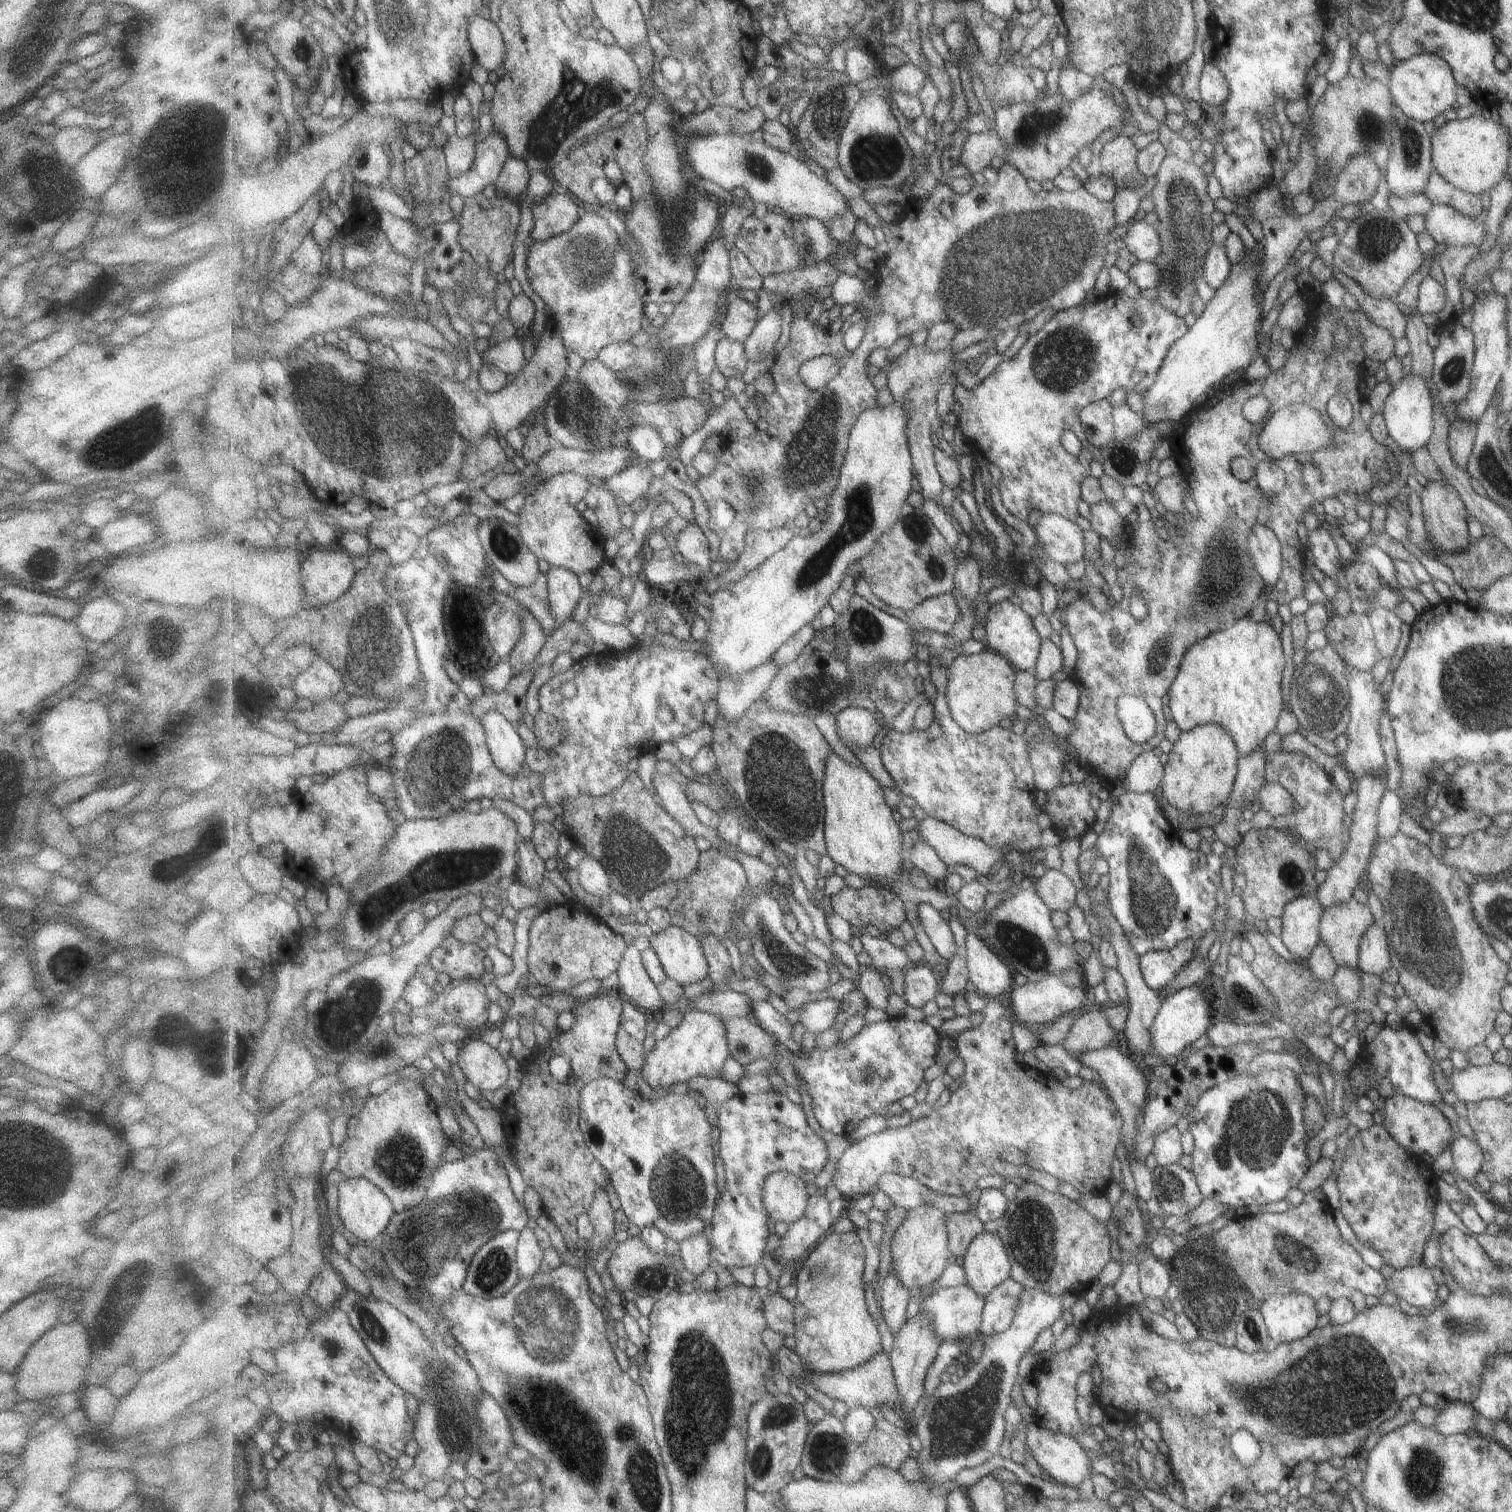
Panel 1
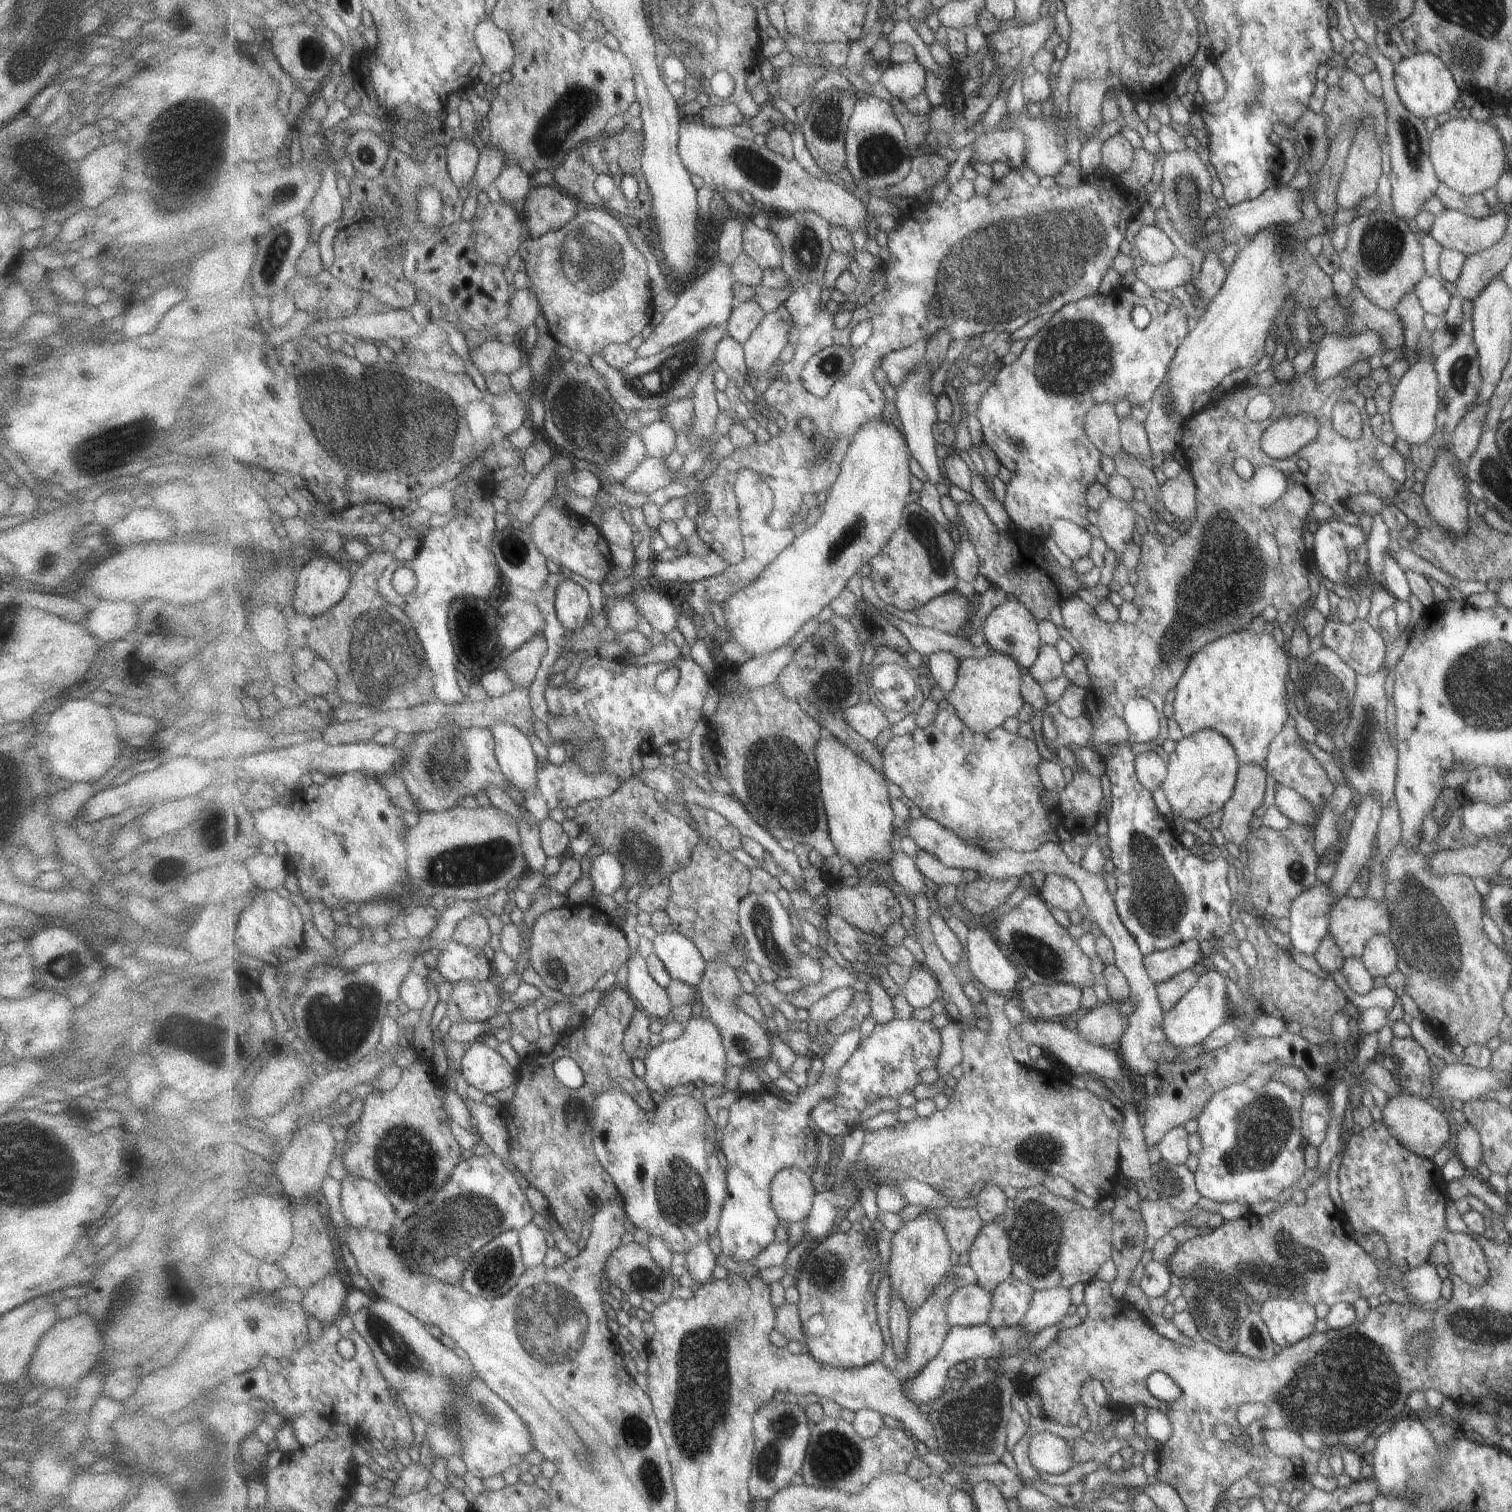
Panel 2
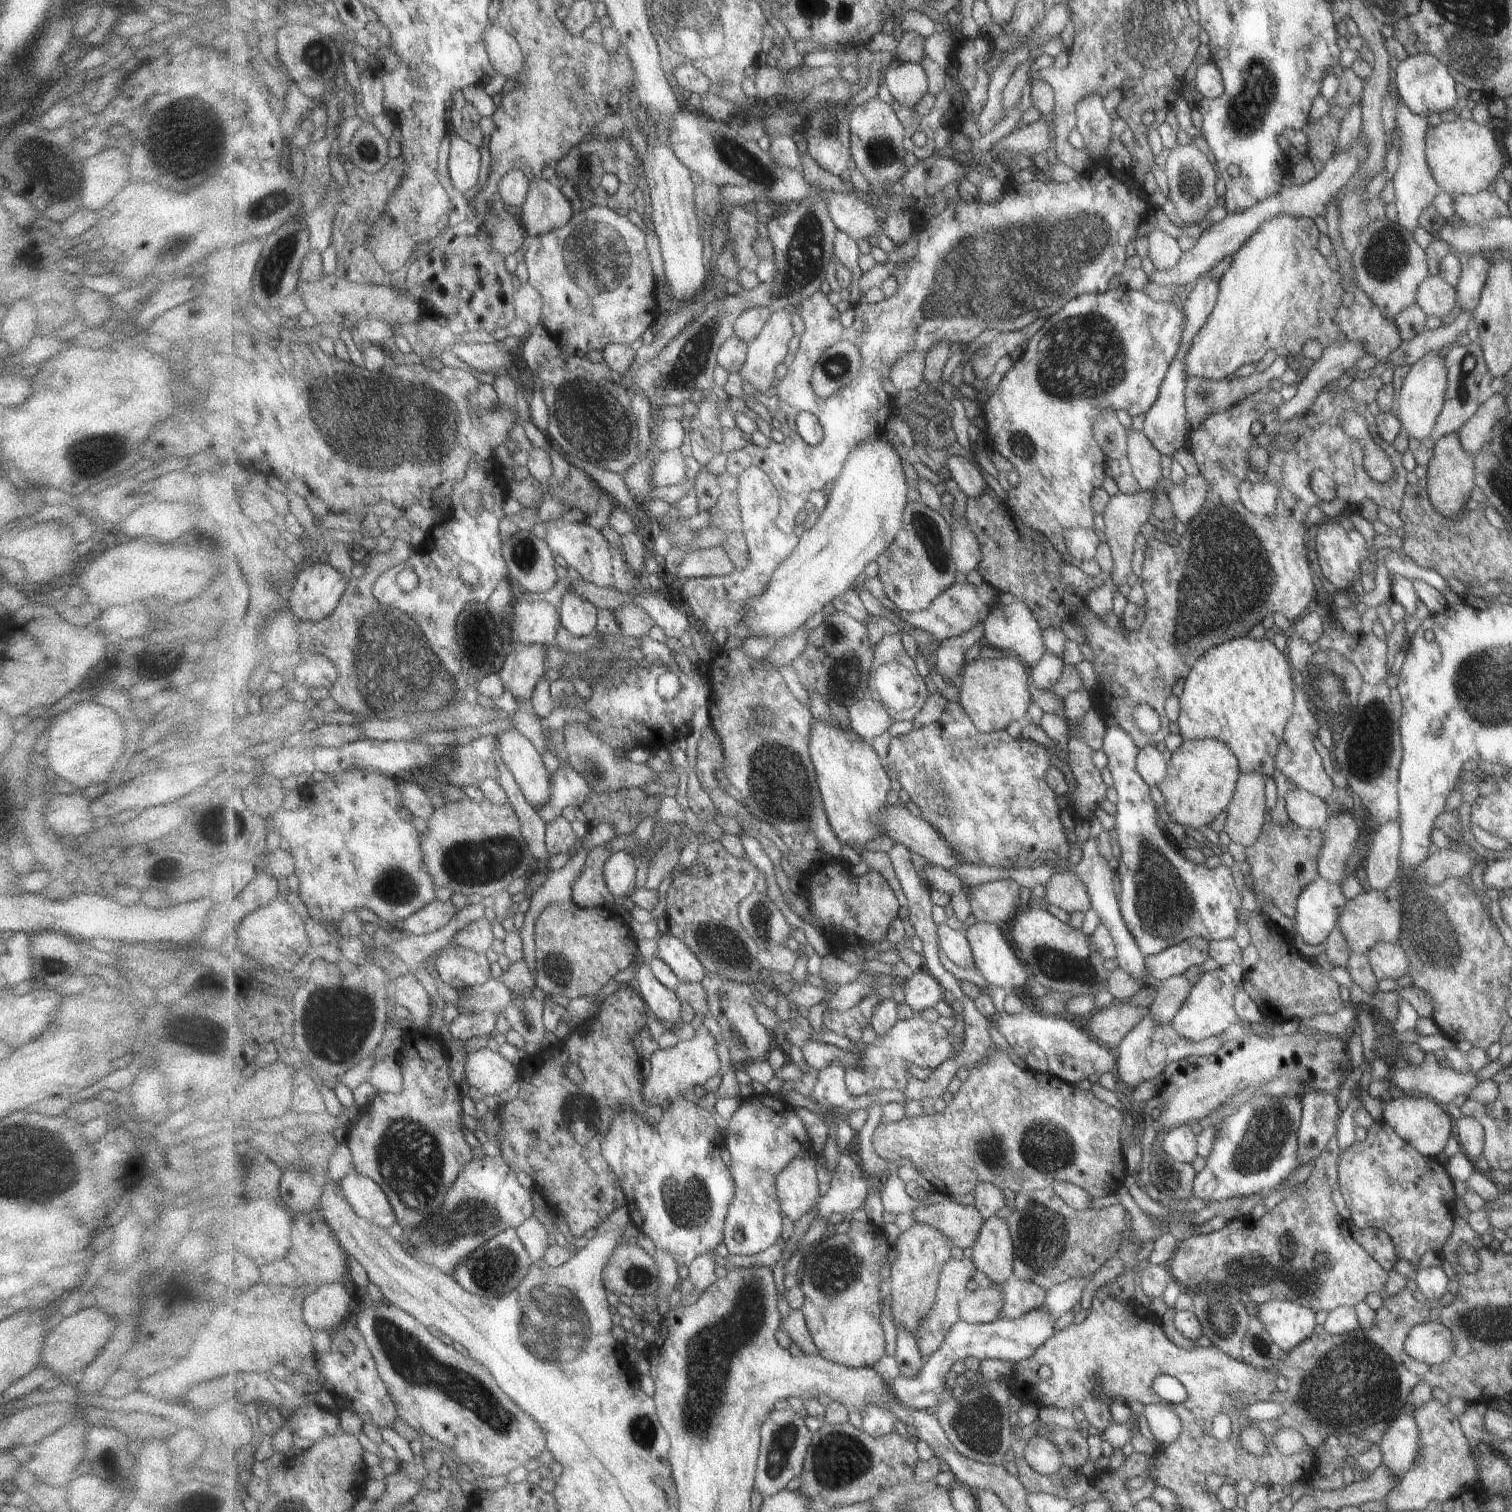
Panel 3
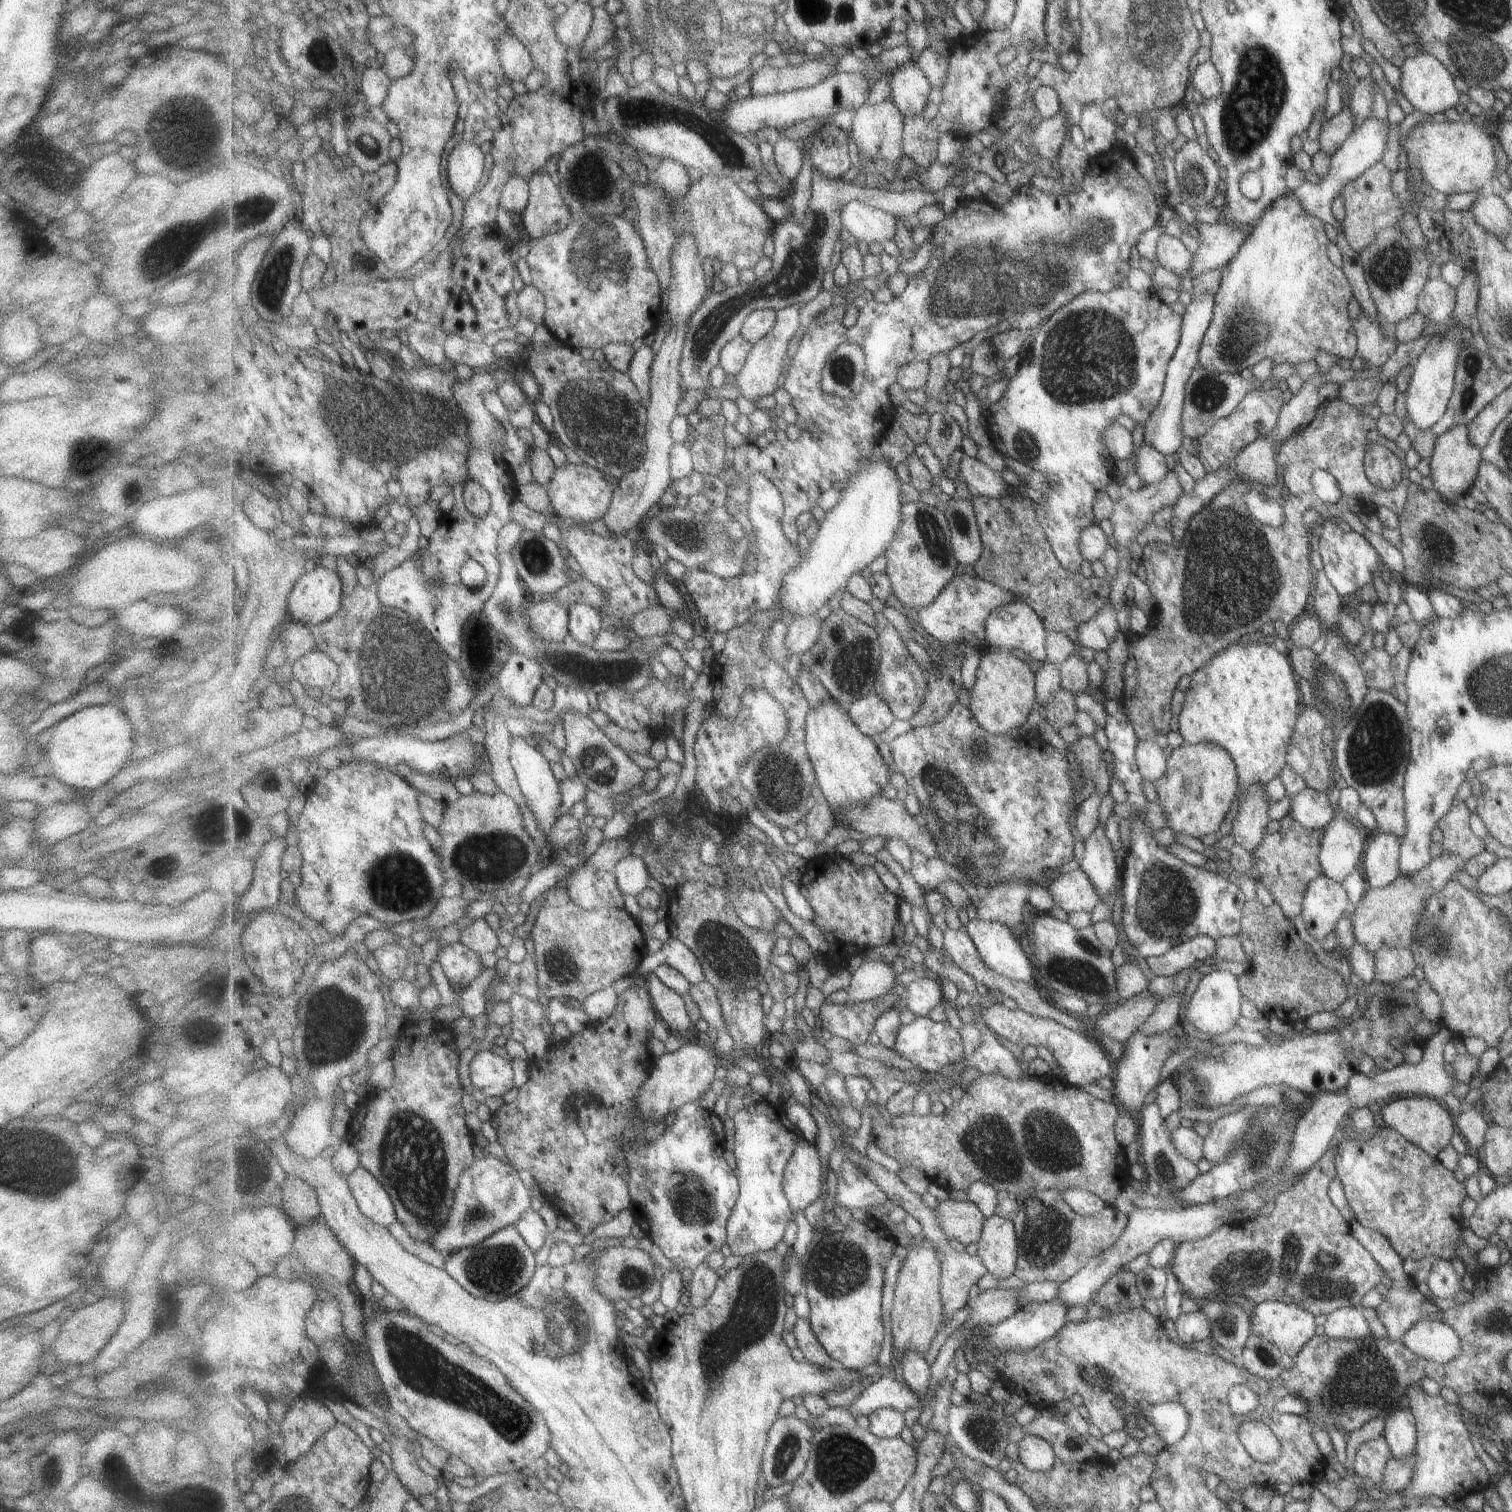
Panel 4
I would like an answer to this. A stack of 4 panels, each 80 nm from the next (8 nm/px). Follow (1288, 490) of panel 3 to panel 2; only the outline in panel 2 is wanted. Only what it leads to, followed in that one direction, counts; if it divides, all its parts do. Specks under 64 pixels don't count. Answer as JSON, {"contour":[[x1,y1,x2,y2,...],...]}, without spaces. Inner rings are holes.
{"contour":[[1309,366,1309,368,1303,373,1295,373,1294,376,1286,382,1282,382,1283,380,1275,380,1275,382,1267,388,1254,383,1242,383,1226,393,1223,392,1223,394,1218,397,1217,400,1211,404,1211,406,1207,406,1207,408,1201,410,1201,412,1193,413,1192,415,1190,414,1188,417,1186,417,1183,420,1183,424,1181,424,1181,438,1178,439,1177,448,1175,448,1175,450,1179,450,1181,452,1181,455,1185,460,1185,466,1189,468,1187,472,1189,472,1189,476,1191,476,1191,478,1193,478,1193,482,1195,482,1195,516,1193,516,1193,522,1189,524,1189,528,1187,528,1187,530,1185,530,1183,533,1173,535,1173,542,1171,542,1169,546,1165,544,1149,544,1151,533,1149,533,1148,530,1144,535,1136,538,1140,552,1136,566,1133,569,1137,575,1137,582,1135,582,1133,585,1134,596,1131,599,1131,604,1139,609,1139,617,1137,620,1132,623,1126,623,1120,620,1120,618,1117,618,1115,622,1103,622,1103,620,1100,620,1099,616,1097,616,1095,608,1087,604,1085,600,1081,600,1081,598,1078,597,1069,597,1068,600,1065,600,1060,604,1060,613,1063,619,1063,626,1067,631,1069,631,1069,633,1071,633,1071,636,1077,642,1079,642,1079,644,1081,644,1081,648,1083,650,1080,656,1085,663,1085,668,1087,668,1087,674,1089,674,1089,696,1087,696,1087,706,1089,706,1089,708,1097,708,1097,710,1091,714,1091,717,1089,717,1089,722,1091,722,1091,726,1093,726,1093,740,1087,744,1087,747,1093,750,1093,752,1102,758,1103,761,1105,761,1108,756,1111,756,1111,750,1113,750,1117,744,1128,743,1127,726,1125,724,1125,720,1123,720,1123,712,1125,711,1125,702,1127,702,1127,698,1140,697,1147,700,1153,706,1153,708,1155,708,1158,716,1158,734,1155,736,1155,738,1149,740,1149,742,1134,743,1131,746,1131,752,1137,756,1145,751,1154,751,1157,746,1159,746,1159,744,1165,740,1165,738,1168,738,1167,730,1165,730,1165,720,1167,720,1167,718,1164,716,1163,710,1161,709,1161,706,1163,706,1163,698,1165,698,1167,690,1169,690,1169,688,1173,688,1173,686,1175,686,1177,683,1177,680,1181,679,1183,672,1186,671,1187,664,1189,663,1191,654,1193,652,1197,652,1197,650,1202,648,1205,644,1207,644,1207,642,1212,642,1215,640,1215,638,1219,638,1219,636,1225,636,1225,634,1230,634,1235,630,1239,630,1239,628,1248,627,1251,620,1253,620,1255,616,1259,615,1266,606,1273,606,1276,611,1285,610,1285,612,1287,612,1291,618,1291,614,1293,614,1295,610,1299,610,1299,608,1301,608,1301,606,1303,606,1303,604,1305,604,1305,602,1311,598,1309,584,1307,584,1307,566,1305,566,1305,558,1303,558,1303,556,1305,556,1305,554,1303,554,1303,552,1305,552,1305,548,1303,542,1299,542,1299,528,1304,528,1306,526,1306,523,1309,519,1308,512,1314,503,1321,502,1328,505,1329,498,1331,498,1331,500,1333,500,1333,498,1337,498,1338,501,1343,503,1346,498,1349,498,1349,496,1358,494,1374,494,1383,500,1383,506,1387,505,1388,503,1393,503,1393,496,1395,496,1395,494,1402,488,1403,482,1406,479,1404,476,1404,458,1394,450,1393,446,1382,444,1379,442,1379,440,1377,440,1377,438,1375,438,1375,436,1373,436,1369,426,1370,417,1364,412,1364,403,1366,400,1363,399,1363,396,1360,396,1356,392,1355,384,1353,384,1353,382,1351,382,1351,380,1348,378,1348,371,1349,368,1345,368,1343,372,1339,372,1339,374,1337,374,1337,378,1333,378,1333,380,1331,380,1331,382,1335,382,1335,386,1337,386,1337,388,1333,388,1333,392,1329,392,1329,396,1325,396,1325,398,1327,398,1327,400,1331,398,1331,402,1329,402,1328,405,1329,408,1332,407,1335,400,1351,402,1353,406,1355,406,1355,409,1360,413,1360,418,1362,419,1361,436,1359,436,1359,438,1355,438,1355,440,1352,440,1353,442,1351,442,1351,440,1339,440,1339,436,1337,436,1337,452,1329,452,1329,454,1333,454,1333,458,1331,458,1331,456,1323,456,1323,454,1327,454,1327,452,1296,452,1292,456,1286,457,1285,459,1271,459,1265,456,1265,454,1262,454,1259,448,1259,436,1261,436,1261,432,1263,432,1263,430,1265,430,1269,424,1271,424,1271,418,1267,418,1267,420,1263,420,1261,422,1249,422,1249,420,1245,418,1244,414,1245,404,1247,404,1247,402,1249,402,1253,396,1257,396,1257,394,1267,394,1273,402,1273,407,1281,406,1281,412,1283,414,1297,414,1297,412,1303,412,1303,414,1311,414,1315,420,1319,420,1317,417,1319,406,1317,405,1317,396,1315,396,1315,394,1317,394,1317,386,1315,386,1315,380,1313,380,1313,370,1311,370,1311,366],[1236,458,1243,458,1249,461,1254,471,1263,466,1275,465,1280,467,1281,474,1283,474,1283,480,1285,480,1287,483,1285,492,1283,492,1283,494,1281,494,1281,496,1279,496,1275,502,1269,504,1267,508,1254,508,1253,505,1248,503,1248,498,1246,497,1247,492,1248,494,1250,492,1249,484,1251,484,1251,480,1241,480,1241,478,1238,478,1235,472,1232,470,1232,462],[1327,458,1331,458,1331,460,1333,460,1333,462,1337,462,1339,466,1337,466,1337,470,1335,470,1335,472,1325,472,1325,492,1323,490,1323,472,1321,472,1321,477,1317,477,1318,480,1316,480,1314,488,1311,491,1304,489,1304,463,1309,462,1309,466,1315,466,1317,471,1323,470,1323,466,1325,466,1323,462,1325,462],[1259,532,1267,532,1268,534,1271,534,1273,538,1275,538,1275,543,1277,544,1277,549,1279,552,1279,562,1277,562,1275,570,1263,570,1263,564,1260,563,1259,555,1256,554,1255,548,1252,547,1253,540,1255,540,1255,536,1257,536]]}

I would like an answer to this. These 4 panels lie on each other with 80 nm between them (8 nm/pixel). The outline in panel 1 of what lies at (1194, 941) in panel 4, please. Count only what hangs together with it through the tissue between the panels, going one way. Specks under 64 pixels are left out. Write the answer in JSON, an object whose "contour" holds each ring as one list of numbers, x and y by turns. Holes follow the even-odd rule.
{"contour":[[1192,939,1181,940,1165,951,1148,951,1137,956,1137,966,1143,984,1159,994,1161,988,1186,965,1196,953]]}

